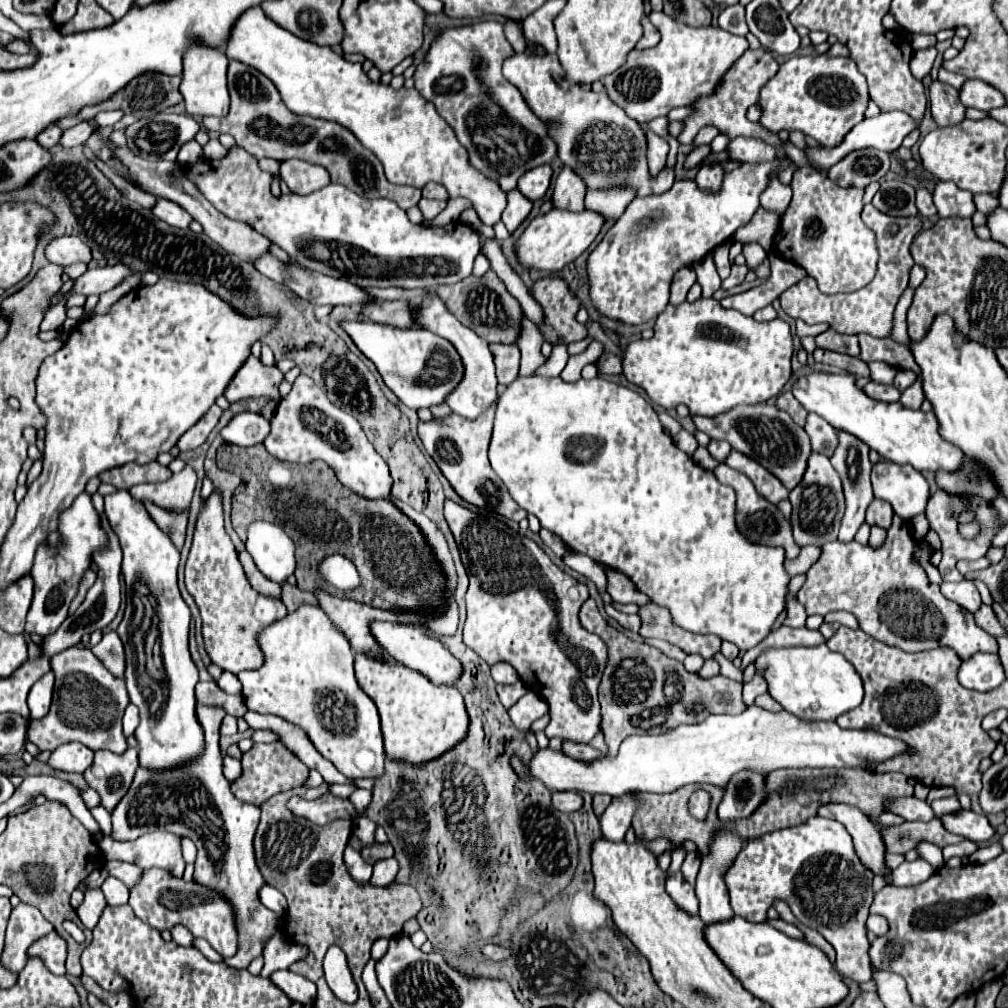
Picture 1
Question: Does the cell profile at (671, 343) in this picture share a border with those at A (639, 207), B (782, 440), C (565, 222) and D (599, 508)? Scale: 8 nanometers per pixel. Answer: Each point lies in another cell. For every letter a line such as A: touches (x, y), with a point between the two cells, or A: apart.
A: touches (661, 311)
B: touches (731, 408)
C: apart
D: touches (649, 400)

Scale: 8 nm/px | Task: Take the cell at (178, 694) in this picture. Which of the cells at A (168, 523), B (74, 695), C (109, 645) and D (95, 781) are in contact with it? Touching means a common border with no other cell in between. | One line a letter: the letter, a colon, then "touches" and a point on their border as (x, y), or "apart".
A: touches (160, 527)
B: touches (127, 691)
C: touches (124, 653)
D: touches (137, 757)

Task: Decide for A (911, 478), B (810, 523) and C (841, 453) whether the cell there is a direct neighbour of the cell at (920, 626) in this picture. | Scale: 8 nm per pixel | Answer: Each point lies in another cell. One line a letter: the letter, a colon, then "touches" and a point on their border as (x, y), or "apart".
A: touches (901, 518)
B: touches (828, 542)
C: touches (844, 540)

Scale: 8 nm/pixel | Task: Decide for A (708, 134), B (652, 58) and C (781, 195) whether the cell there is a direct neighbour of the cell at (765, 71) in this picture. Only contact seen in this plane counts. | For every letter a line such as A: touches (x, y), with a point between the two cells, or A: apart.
A: touches (704, 126)
B: touches (721, 81)
C: apart

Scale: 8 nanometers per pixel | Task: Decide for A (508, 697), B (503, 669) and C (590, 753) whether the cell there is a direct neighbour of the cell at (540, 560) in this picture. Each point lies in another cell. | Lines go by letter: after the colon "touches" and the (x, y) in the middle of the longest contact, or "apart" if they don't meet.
A: touches (525, 685)
B: touches (509, 664)
C: touches (575, 743)

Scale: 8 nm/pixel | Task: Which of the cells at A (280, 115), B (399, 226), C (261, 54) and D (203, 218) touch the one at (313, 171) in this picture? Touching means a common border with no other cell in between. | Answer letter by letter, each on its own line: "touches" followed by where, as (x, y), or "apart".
A: touches (310, 163)
B: touches (310, 192)
C: apart
D: apart

